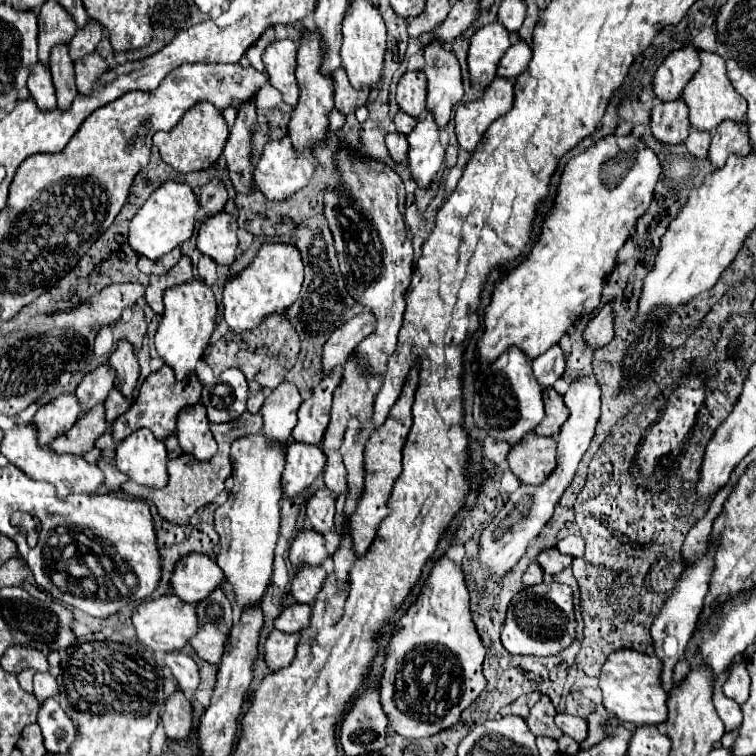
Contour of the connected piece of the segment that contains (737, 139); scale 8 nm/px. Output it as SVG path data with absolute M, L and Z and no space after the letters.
M723 122L721 126L717 126L717 130L713 130L711 136L713 138L711 138L711 148L709 148L709 162L715 170L725 166L731 154L739 158L745 158L747 154L751 154L745 126L737 126L735 122Z

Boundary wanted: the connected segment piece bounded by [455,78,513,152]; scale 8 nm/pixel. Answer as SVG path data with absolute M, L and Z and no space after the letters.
M495 78L481 100L459 104L455 110L455 134L461 150L473 152L485 130L513 106L513 84Z

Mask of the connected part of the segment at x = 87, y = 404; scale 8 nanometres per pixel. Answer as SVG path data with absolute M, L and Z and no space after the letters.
M99 366L91 374L87 374L75 390L75 396L81 402L81 408L89 412L93 406L103 404L113 384L115 384L115 374L109 366Z

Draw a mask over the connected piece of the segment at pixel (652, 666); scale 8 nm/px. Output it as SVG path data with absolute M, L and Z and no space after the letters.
M621 648L609 654L607 662L599 674L599 688L603 692L603 706L621 722L631 722L635 726L661 724L667 718L667 692L659 680L661 660L657 656L639 654L629 648Z

